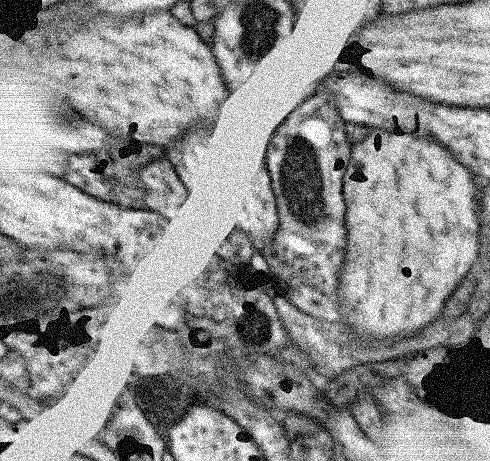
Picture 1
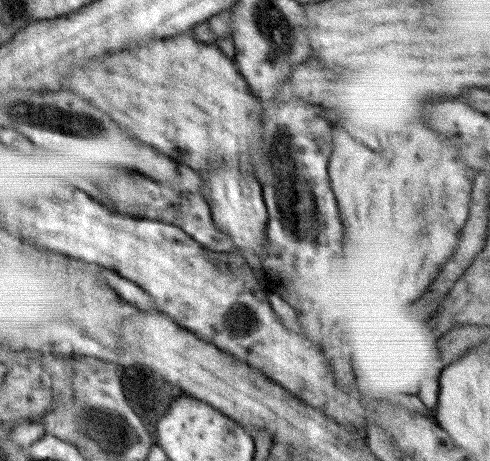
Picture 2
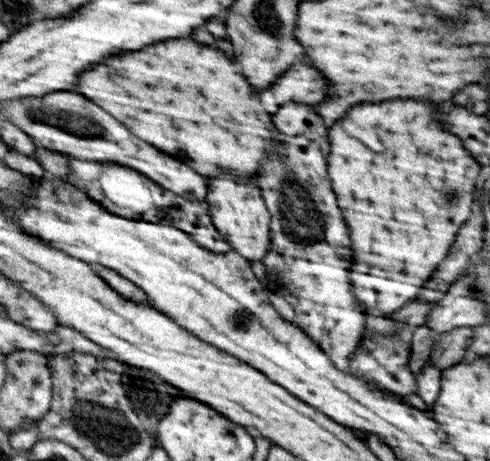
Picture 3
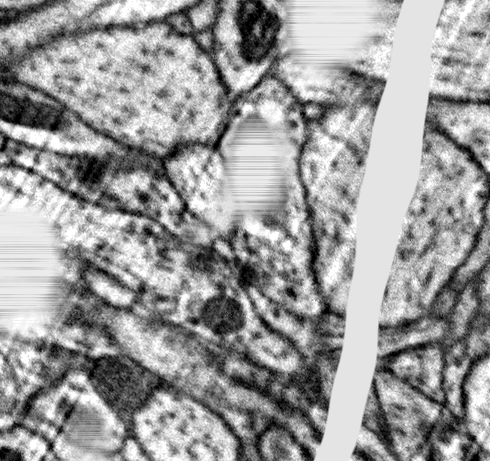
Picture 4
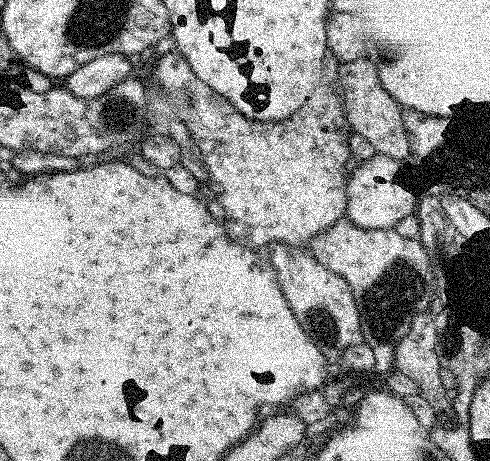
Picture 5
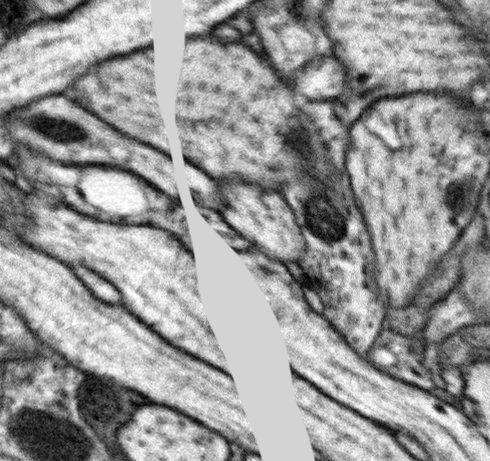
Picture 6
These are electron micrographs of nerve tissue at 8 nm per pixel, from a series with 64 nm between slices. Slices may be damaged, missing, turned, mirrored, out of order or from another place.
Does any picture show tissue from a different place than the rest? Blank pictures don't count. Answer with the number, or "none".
5

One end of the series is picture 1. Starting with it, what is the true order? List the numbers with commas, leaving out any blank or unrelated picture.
1, 4, 2, 3, 6

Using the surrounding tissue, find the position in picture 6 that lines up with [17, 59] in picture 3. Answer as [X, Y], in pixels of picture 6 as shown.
[10, 61]

